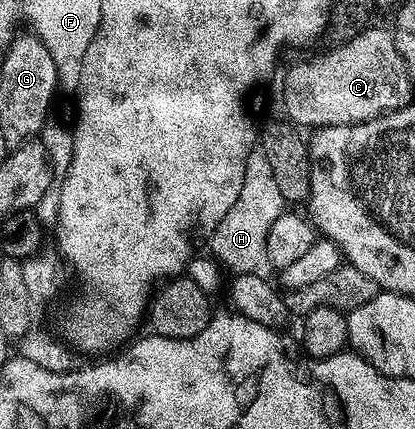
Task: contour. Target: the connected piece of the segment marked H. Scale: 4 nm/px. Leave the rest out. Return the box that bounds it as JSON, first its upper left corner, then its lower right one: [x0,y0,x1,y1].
[208,148,287,278]

